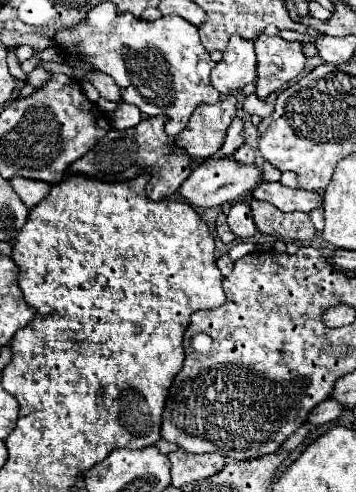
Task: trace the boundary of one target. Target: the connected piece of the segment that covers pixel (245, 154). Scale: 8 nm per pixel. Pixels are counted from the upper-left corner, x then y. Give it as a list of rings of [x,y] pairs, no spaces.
[[[245,142],[241,148],[237,148],[237,150],[235,150],[233,158],[235,158],[237,162],[251,164],[251,162],[255,162],[255,148],[253,148],[251,144],[247,144],[247,142]]]

